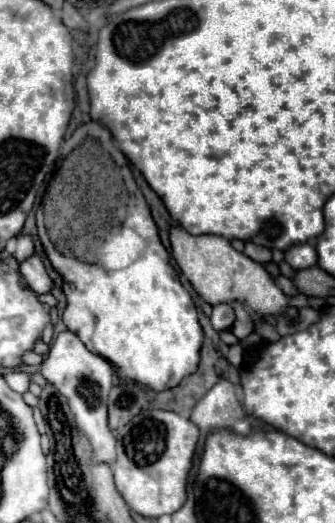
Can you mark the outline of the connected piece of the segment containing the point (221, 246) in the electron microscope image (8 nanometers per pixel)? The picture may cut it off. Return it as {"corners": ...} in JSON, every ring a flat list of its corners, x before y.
{"corners":[[174,226,174,228,170,228,170,244,172,244,174,260,180,266,182,274,190,280,194,290,208,304,216,306,218,302,242,300,254,312,258,312,262,316,280,314,280,312,284,312,290,318,296,316,294,308,286,308,284,310,284,306,288,306,288,300,282,294,282,290,272,282,272,278,262,268,262,264,258,264,252,258,248,258,246,254,234,250,226,238,214,236,214,234,192,236,182,226]]}

